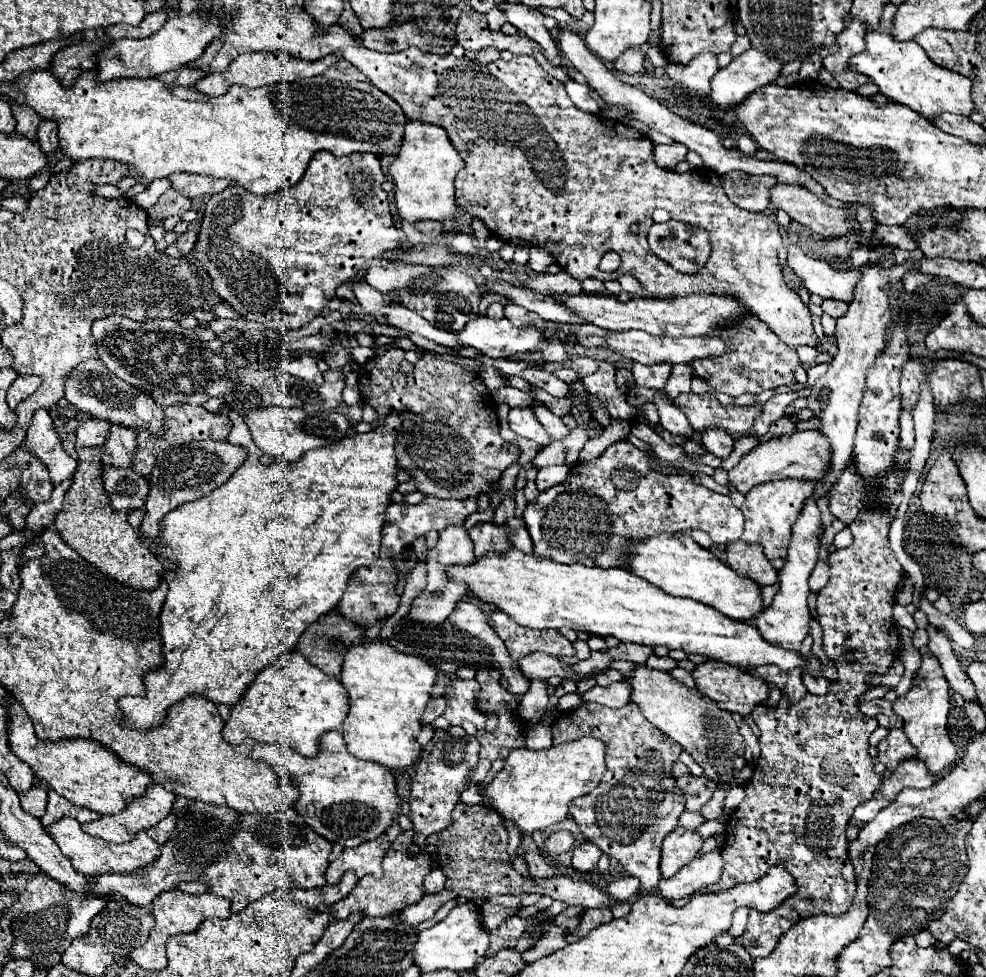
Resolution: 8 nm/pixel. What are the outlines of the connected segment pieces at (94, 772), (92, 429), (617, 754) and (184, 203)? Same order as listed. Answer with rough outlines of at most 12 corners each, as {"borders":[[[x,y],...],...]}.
{"borders":[[[8,696],[10,750],[76,806],[118,814],[148,772],[94,740],[40,742]],[[98,418],[82,422],[76,446],[102,446],[110,424]],[[586,706],[554,744],[606,742],[606,774],[570,804],[588,842],[656,892],[662,840],[684,812],[682,746],[638,706]],[[166,190],[148,210],[158,224],[162,216],[180,216],[190,210],[190,198]]]}

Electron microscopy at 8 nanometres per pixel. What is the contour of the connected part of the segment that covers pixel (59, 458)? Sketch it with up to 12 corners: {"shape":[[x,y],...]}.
{"shape":[[46,408],[34,412],[24,444],[54,486],[76,472]]}

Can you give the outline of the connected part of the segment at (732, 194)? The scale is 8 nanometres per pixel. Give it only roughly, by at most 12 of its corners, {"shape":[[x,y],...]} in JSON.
{"shape":[[740,170],[722,176],[736,206],[764,212],[776,178]]}

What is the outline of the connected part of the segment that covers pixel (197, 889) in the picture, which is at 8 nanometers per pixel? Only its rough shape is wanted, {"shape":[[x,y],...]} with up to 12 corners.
{"shape":[[181,882],[177,889],[189,894],[203,894],[209,888],[201,882]]}

